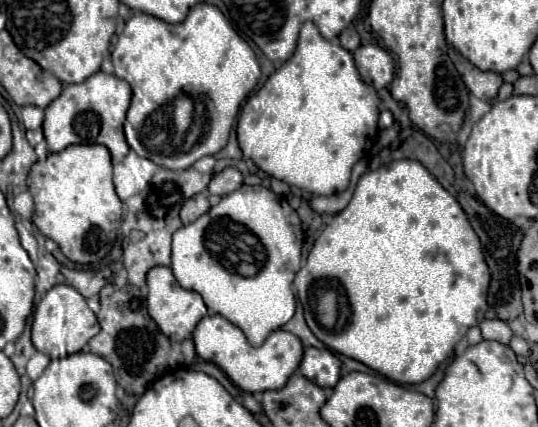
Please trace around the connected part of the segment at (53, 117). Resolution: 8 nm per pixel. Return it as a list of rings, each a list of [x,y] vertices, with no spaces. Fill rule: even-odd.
[[[96,72],[80,84],[68,84],[62,94],[44,110],[44,138],[48,150],[60,152],[72,144],[102,144],[110,150],[112,162],[118,164],[130,152],[122,128],[130,100],[130,84],[112,74]]]

